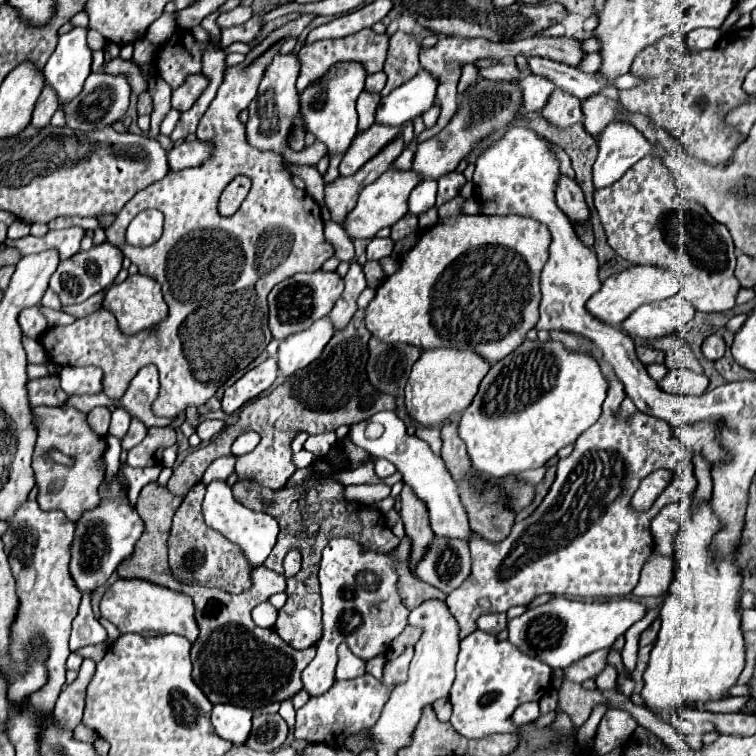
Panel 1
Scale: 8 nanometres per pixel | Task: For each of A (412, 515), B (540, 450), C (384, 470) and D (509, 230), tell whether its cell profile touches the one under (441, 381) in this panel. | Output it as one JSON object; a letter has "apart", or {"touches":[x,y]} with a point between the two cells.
{"A":"apart","B":{"touches":[477,389]},"C":"apart","D":{"touches":[462,349]}}

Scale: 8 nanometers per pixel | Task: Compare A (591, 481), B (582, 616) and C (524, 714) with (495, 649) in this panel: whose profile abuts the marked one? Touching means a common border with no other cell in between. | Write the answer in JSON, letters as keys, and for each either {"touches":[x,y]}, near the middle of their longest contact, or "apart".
{"A":{"touches":[468,634]},"B":{"touches":[530,655]},"C":{"touches":[517,707]}}

